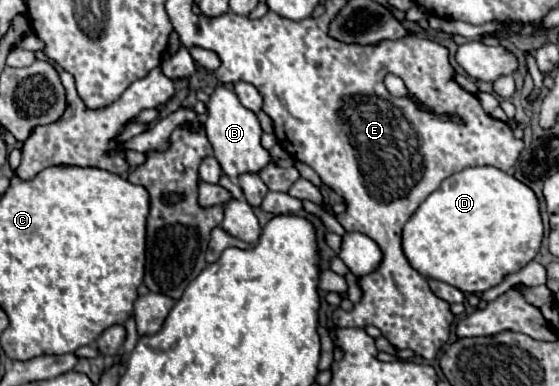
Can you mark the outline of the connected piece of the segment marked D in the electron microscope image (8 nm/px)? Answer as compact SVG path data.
M468 167L444 179L408 219L402 231L402 251L424 277L444 281L464 293L482 293L500 285L506 275L524 269L536 257L542 235L538 199L530 187L496 167Z

